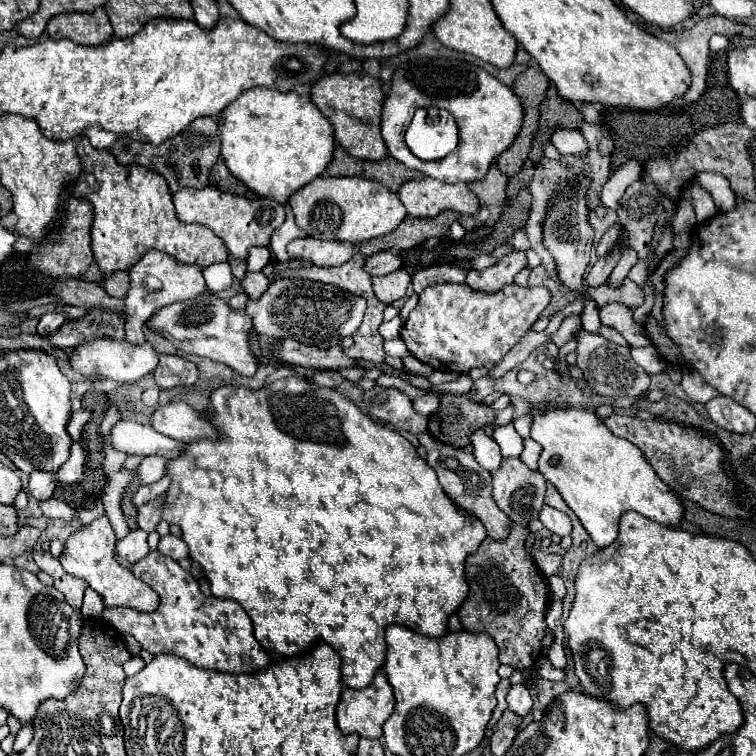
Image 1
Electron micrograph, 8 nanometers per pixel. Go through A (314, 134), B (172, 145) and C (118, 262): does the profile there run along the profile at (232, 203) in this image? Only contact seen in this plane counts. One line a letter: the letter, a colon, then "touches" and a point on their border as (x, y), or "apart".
A: touches (271, 198)
B: touches (191, 188)
C: touches (198, 223)

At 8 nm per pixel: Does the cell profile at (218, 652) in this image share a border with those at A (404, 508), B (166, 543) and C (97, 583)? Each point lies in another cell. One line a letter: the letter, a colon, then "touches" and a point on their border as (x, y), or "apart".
A: touches (249, 618)
B: touches (167, 556)
C: touches (136, 608)

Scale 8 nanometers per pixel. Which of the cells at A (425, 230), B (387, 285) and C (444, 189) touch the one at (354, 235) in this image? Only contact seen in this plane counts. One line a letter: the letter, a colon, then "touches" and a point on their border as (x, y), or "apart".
A: touches (384, 234)
B: apart
C: touches (401, 202)

